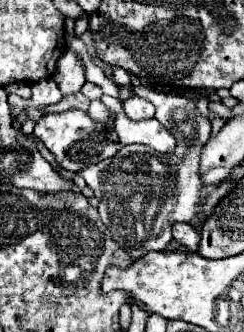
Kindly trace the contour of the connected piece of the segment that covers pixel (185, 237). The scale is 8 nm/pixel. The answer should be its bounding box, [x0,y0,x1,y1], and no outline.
[173,223,199,253]

